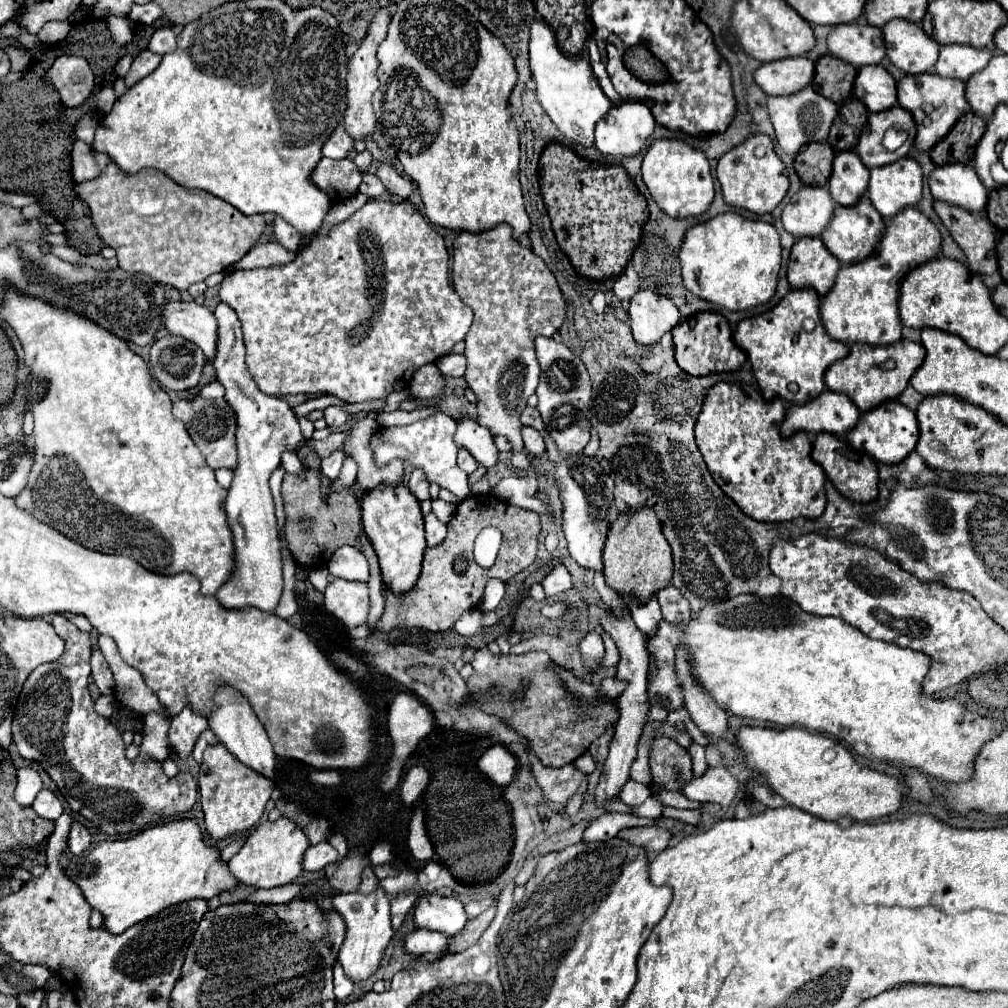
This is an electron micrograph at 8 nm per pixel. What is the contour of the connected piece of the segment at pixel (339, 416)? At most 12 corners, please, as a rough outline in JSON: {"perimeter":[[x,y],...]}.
{"perimeter":[[326,407],[328,427],[340,427],[352,419],[352,413],[340,407]]}

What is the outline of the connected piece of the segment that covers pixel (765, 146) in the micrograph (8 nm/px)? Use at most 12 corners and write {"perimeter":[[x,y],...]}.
{"perimeter":[[754,133],[724,153],[724,201],[758,215],[790,187],[772,139]]}

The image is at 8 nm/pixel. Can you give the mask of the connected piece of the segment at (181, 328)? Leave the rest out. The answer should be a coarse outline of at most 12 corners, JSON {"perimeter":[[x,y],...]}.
{"perimeter":[[168,301],[162,321],[172,335],[214,359],[218,325],[208,307]]}

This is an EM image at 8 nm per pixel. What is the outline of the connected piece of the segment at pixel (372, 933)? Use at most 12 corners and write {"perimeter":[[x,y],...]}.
{"perimeter":[[336,893],[346,939],[338,961],[370,979],[394,935],[389,896]]}

